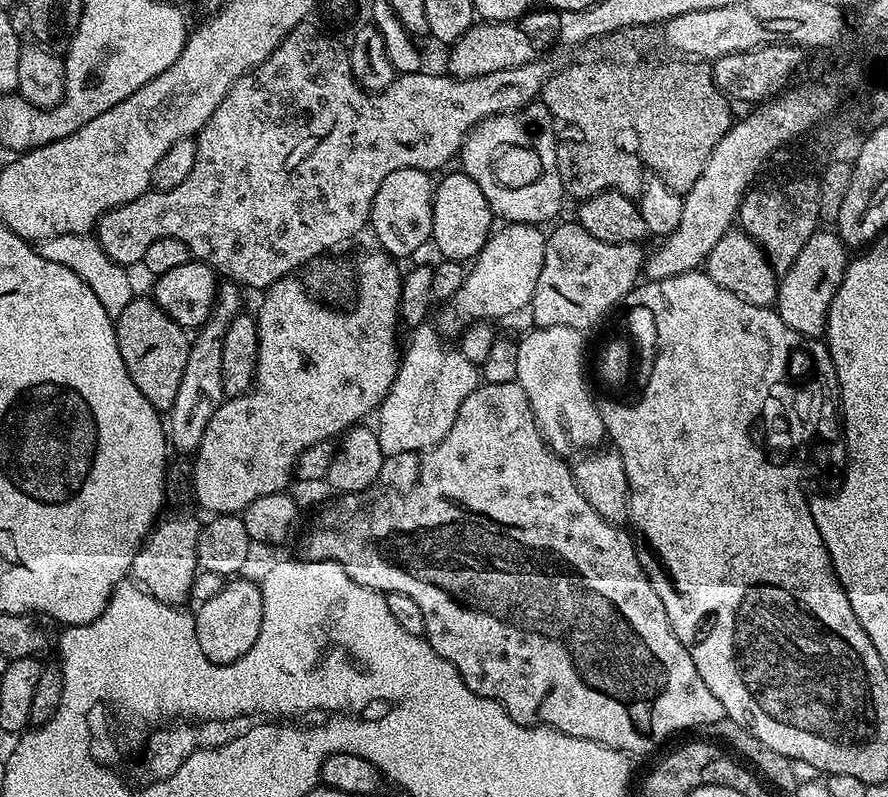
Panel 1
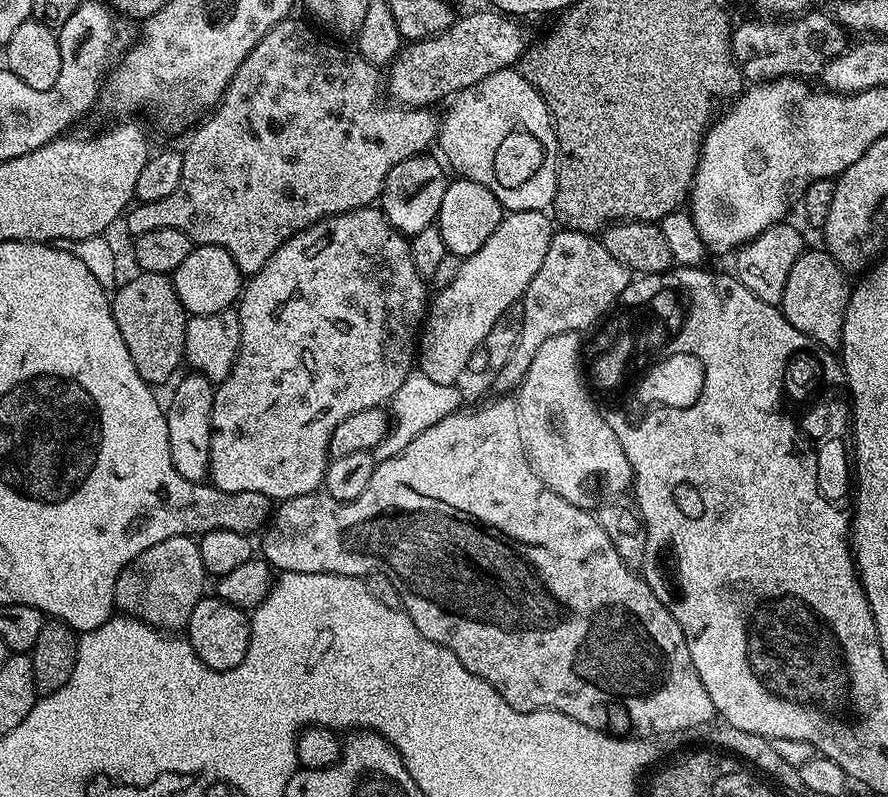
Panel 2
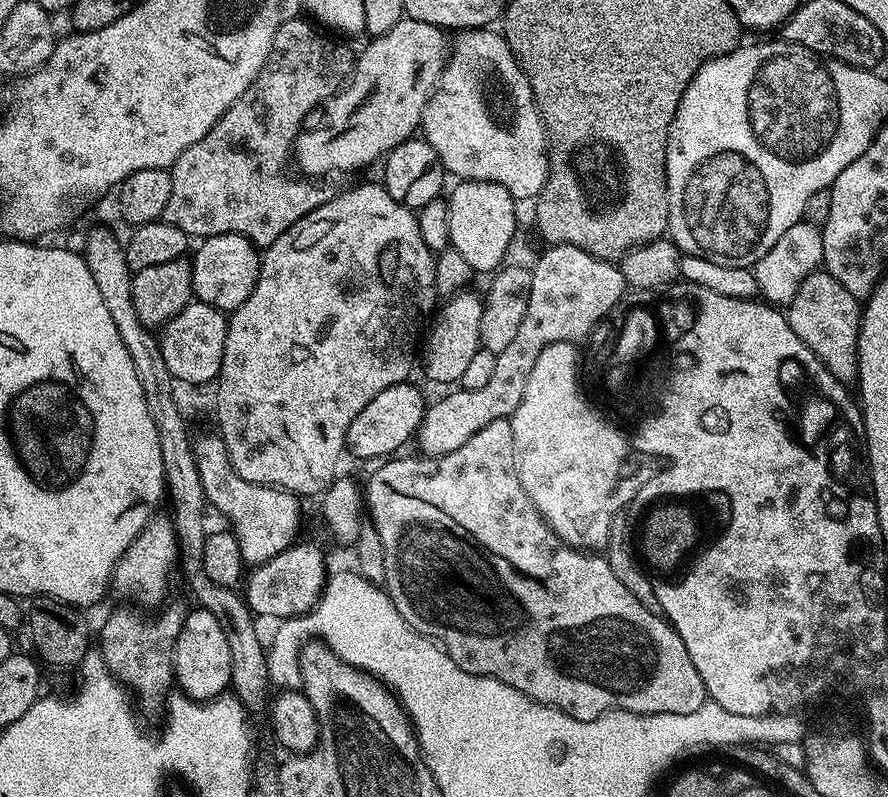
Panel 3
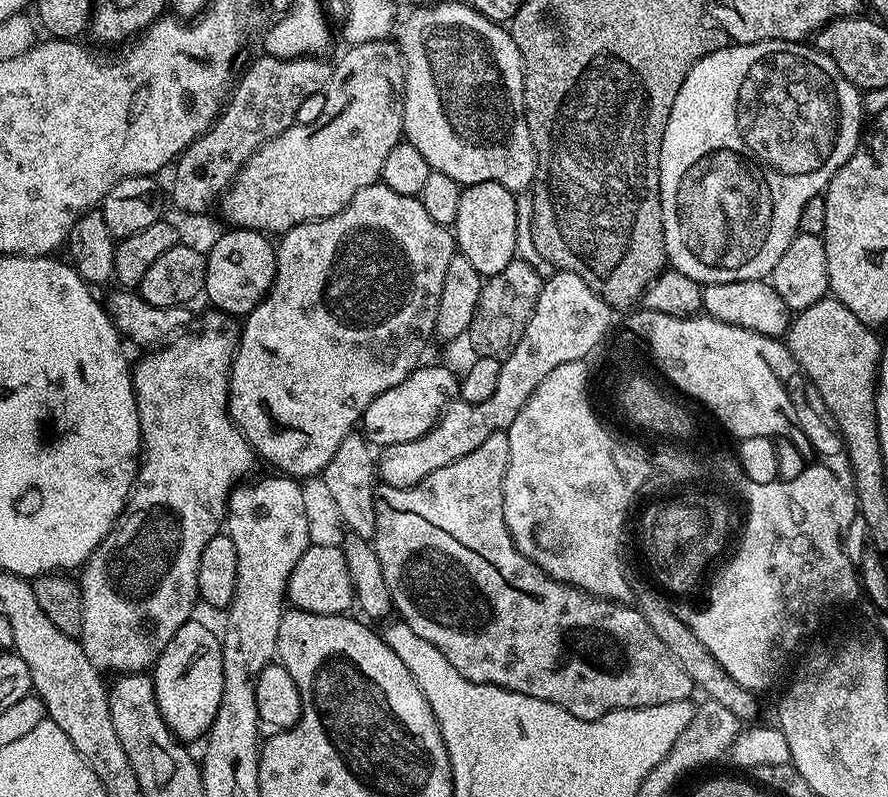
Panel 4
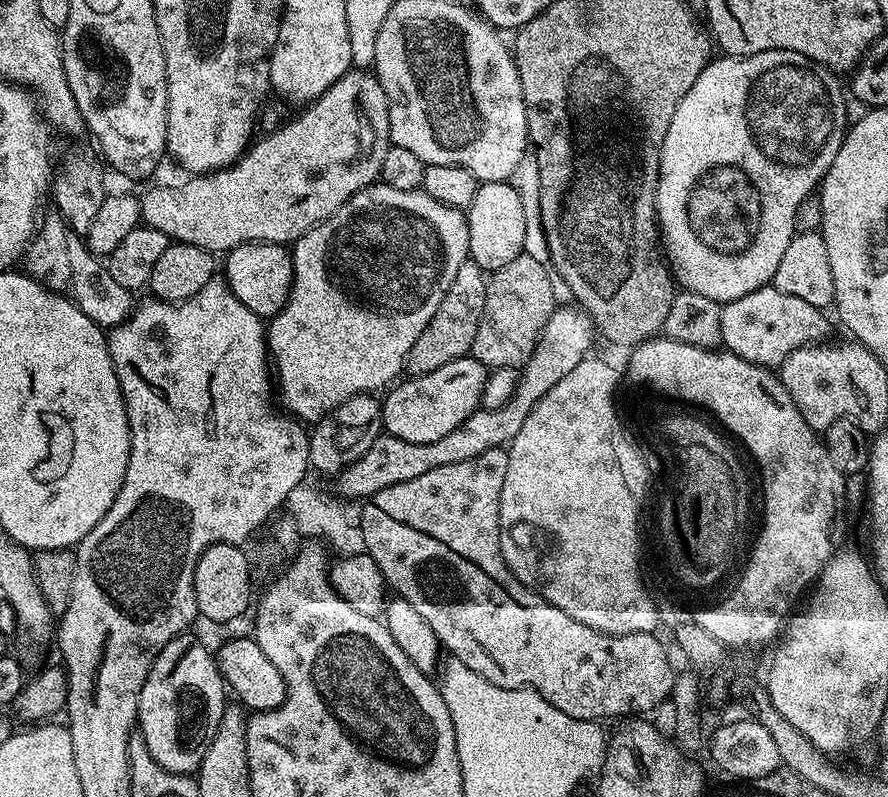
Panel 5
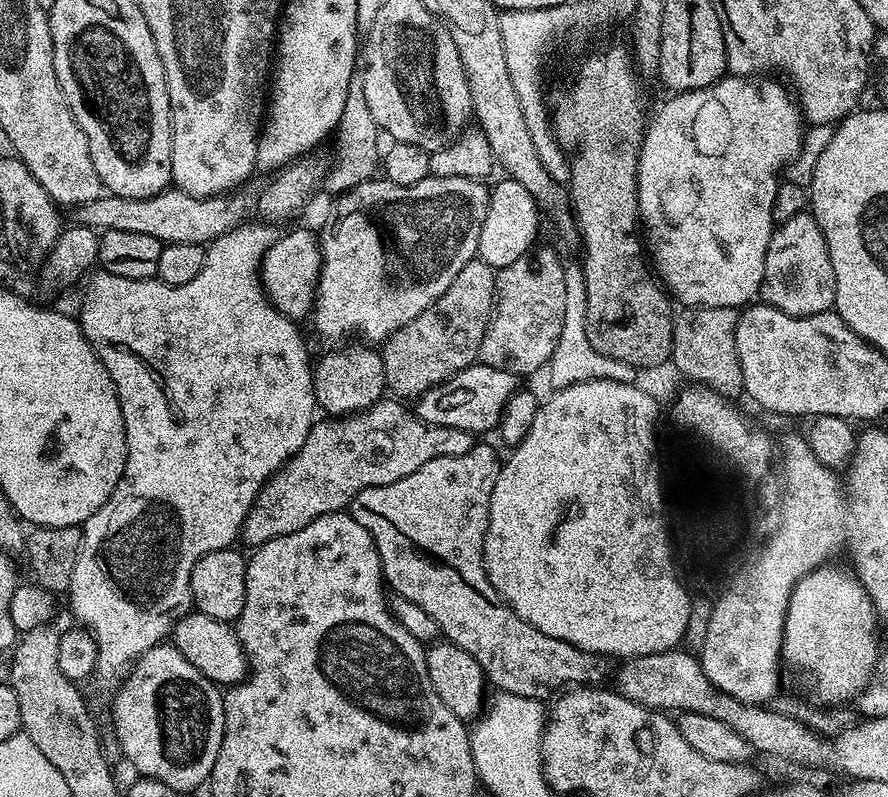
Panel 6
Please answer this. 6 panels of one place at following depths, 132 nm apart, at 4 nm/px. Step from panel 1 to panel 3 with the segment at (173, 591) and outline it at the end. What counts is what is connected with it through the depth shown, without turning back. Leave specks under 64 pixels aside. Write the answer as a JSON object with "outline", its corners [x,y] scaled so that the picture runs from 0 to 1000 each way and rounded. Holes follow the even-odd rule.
{"outline":[[[189,755],[175,770],[168,770],[153,760],[143,762],[131,763],[118,775],[117,784],[113,788],[110,816],[127,848],[152,875],[159,890],[184,890],[187,875],[196,861],[194,827],[209,763]]]}

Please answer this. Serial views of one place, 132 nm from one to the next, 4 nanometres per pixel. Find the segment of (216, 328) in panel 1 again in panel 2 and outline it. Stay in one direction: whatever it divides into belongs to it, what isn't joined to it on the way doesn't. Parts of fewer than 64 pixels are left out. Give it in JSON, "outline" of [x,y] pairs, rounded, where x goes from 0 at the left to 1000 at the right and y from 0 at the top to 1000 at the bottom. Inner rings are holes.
{"outline":[[[212,469],[195,489],[194,503],[187,507],[191,575],[196,580],[196,590],[200,590],[200,595],[205,595],[211,602],[225,605],[234,597],[240,491],[241,484],[233,474],[224,469]]]}

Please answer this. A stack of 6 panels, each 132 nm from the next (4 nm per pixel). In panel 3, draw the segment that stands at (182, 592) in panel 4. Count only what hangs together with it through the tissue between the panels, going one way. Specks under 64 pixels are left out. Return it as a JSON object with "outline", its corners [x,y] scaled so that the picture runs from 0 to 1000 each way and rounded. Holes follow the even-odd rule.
{"outline":[[[177,645],[171,654],[146,680],[126,716],[125,737],[131,738],[135,748],[145,748],[148,757],[176,765],[186,757],[184,748],[189,743],[189,721],[200,708],[200,686],[198,684],[198,661],[188,646]],[[164,758],[164,759],[162,759]],[[171,762],[171,763],[170,763]]]}

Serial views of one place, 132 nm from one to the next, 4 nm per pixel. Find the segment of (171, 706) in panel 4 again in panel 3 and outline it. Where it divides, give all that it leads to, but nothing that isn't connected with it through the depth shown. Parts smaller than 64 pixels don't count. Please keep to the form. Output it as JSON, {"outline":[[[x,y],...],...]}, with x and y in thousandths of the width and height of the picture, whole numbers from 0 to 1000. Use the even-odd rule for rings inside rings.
{"outline":[[[224,760],[217,762],[208,772],[200,806],[196,811],[194,841],[197,857],[206,872],[216,878],[240,878],[249,872],[261,857],[261,832],[259,831],[259,809],[255,806],[255,795],[245,782],[245,775],[236,770],[236,765]]]}

